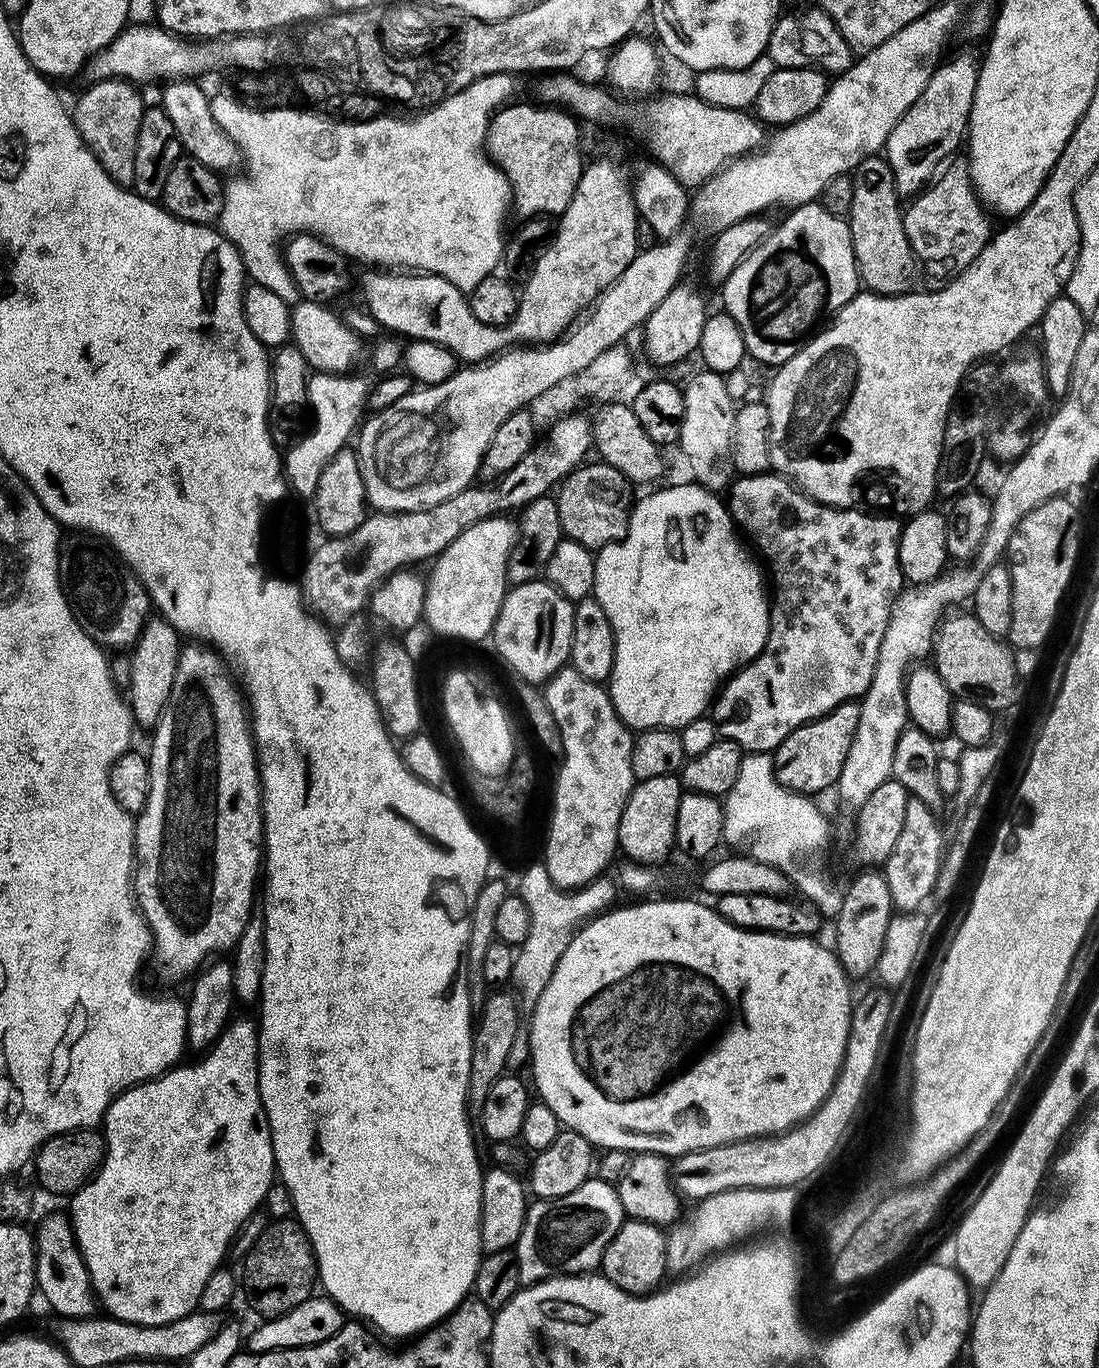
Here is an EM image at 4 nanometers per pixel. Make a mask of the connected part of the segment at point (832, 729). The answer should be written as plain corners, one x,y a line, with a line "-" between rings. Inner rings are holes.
856,702
839,704
829,716
811,720
801,728
794,729
774,750
772,768
778,782
792,792
817,794
839,781
846,754
850,754
850,742
854,742
858,730
860,705

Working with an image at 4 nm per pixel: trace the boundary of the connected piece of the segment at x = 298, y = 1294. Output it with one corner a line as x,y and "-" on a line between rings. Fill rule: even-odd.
292,1218
272,1220
269,1228
252,1244
252,1249
244,1256
244,1280
242,1276
242,1292
248,1295
248,1304
257,1312
257,1317
271,1318
281,1316
294,1306
306,1302
313,1295
318,1284
316,1270
316,1256
312,1253
312,1244
308,1241
308,1235
304,1228

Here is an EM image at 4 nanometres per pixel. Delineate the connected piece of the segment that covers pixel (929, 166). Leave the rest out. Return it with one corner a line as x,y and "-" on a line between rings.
964,52
953,60
945,59
930,78
926,90
918,94
918,102
914,102
914,106
902,114
898,126
890,130
890,138
884,143
882,152
890,170
894,170
896,190
901,197
912,198
921,193
937,175
936,167
941,163
940,168
959,144
961,147
968,130
968,115
972,113
979,77
980,64
970,53

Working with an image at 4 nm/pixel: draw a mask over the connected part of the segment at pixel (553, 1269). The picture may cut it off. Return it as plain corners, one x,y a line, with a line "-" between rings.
590,1178
578,1190
557,1200
533,1199
515,1246
521,1285
539,1284
553,1276
592,1274
614,1234
624,1225
626,1213
619,1191
609,1181

